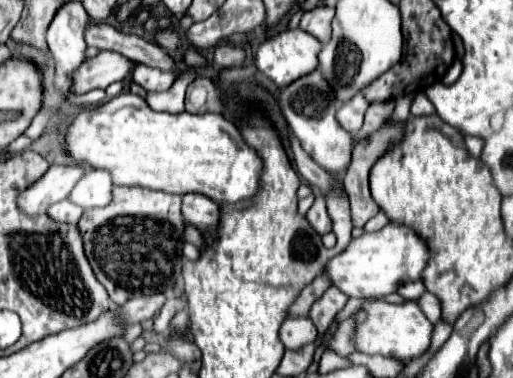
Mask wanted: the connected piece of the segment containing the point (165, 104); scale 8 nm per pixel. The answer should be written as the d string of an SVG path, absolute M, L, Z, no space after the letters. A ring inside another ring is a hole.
M195 68L186 70L170 90L166 92L148 92L146 102L156 110L156 112L170 112L170 114L180 114L184 112L184 92L188 84L199 75Z

